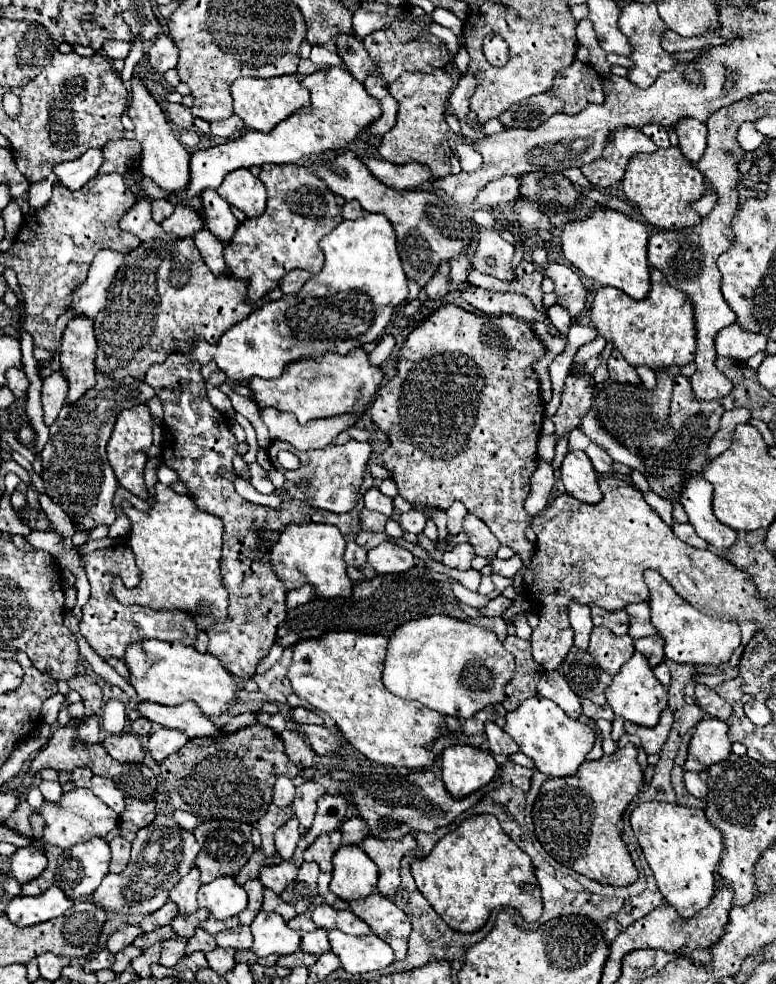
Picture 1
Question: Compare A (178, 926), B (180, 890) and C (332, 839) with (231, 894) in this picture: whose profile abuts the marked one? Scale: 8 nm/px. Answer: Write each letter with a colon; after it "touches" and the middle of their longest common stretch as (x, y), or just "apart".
A: touches (205, 908)
B: touches (196, 895)
C: apart

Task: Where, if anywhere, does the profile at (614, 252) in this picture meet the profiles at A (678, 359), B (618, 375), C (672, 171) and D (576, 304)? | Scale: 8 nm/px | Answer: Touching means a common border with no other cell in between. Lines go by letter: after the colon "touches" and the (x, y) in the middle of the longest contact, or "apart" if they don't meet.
A: touches (628, 294)
B: apart
C: touches (644, 221)
D: touches (575, 269)

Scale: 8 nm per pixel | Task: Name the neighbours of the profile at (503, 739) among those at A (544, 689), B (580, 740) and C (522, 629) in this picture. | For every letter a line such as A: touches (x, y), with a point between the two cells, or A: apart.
A: apart
B: touches (511, 738)
C: apart

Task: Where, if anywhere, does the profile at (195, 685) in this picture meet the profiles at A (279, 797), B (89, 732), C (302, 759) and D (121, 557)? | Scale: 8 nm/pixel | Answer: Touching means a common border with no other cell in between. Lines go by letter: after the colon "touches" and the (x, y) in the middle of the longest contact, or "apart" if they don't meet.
A: apart
B: apart
C: apart
D: touches (157, 639)

